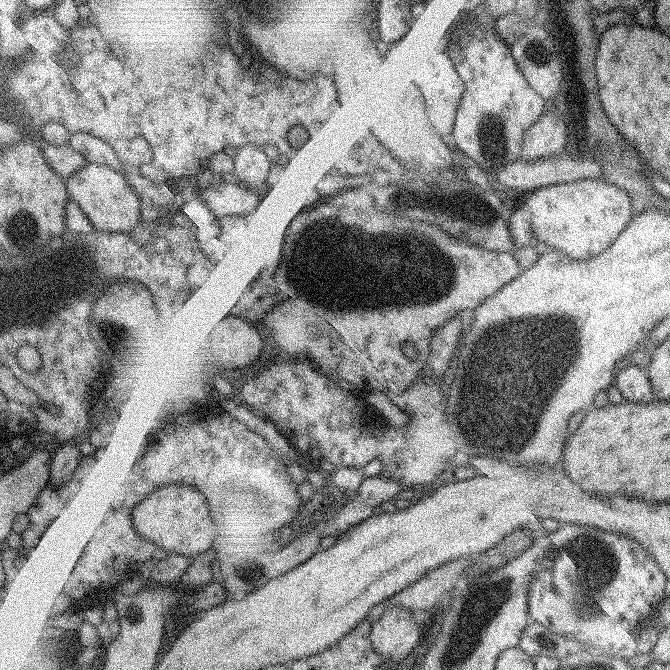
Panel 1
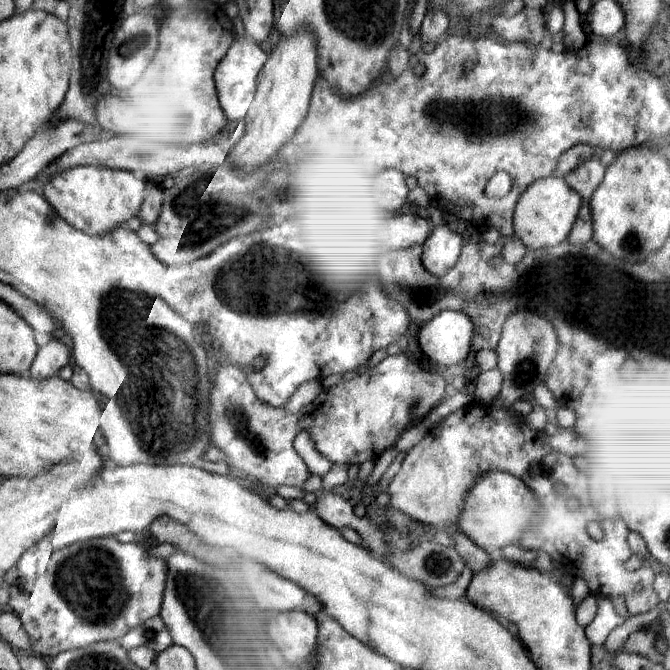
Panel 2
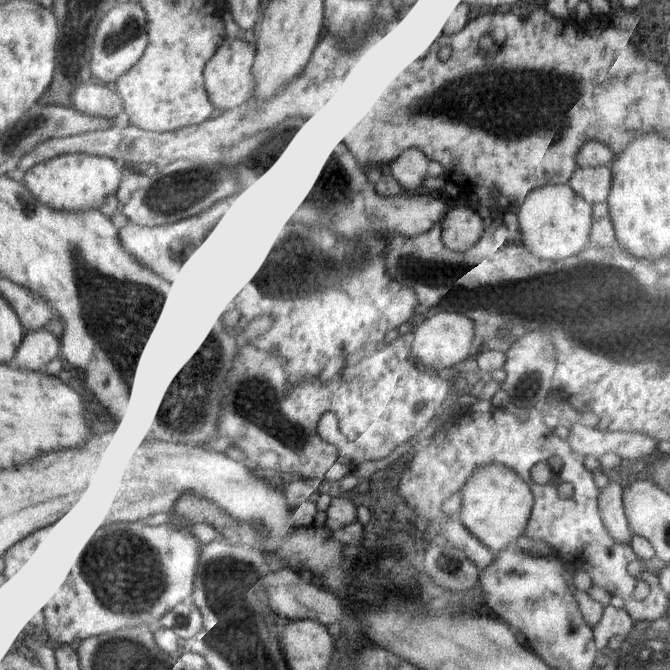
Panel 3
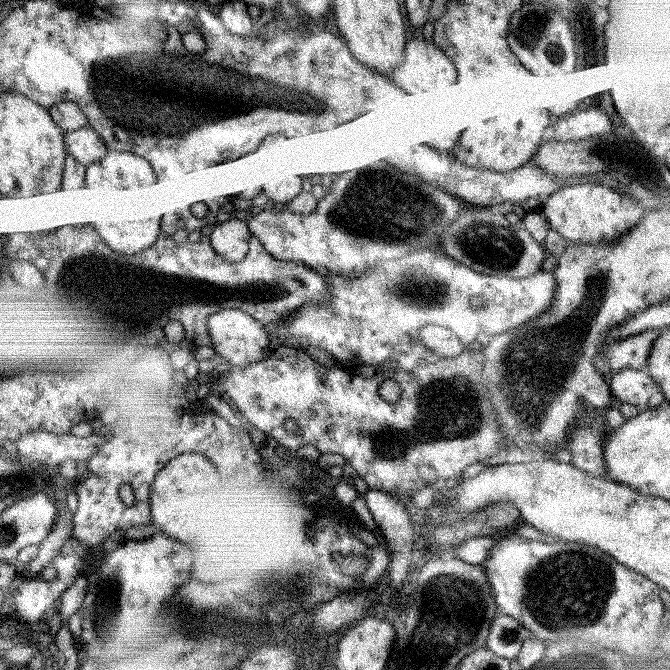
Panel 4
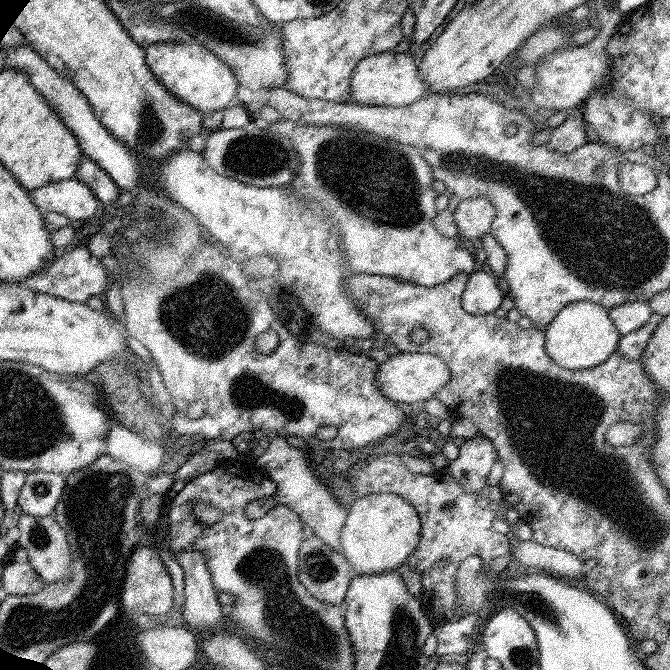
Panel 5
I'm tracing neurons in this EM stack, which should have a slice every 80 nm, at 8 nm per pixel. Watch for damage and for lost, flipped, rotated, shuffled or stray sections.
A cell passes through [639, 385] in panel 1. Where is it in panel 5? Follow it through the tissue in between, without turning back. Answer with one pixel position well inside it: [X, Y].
[74, 201]

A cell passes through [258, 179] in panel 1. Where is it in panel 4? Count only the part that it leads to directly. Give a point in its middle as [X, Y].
[282, 184]

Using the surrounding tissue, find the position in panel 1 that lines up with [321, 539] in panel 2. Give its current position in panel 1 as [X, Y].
[365, 543]

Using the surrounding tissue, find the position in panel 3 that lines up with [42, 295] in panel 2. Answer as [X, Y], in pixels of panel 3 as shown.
[27, 287]

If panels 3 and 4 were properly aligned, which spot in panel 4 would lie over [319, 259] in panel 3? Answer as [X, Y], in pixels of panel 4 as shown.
[379, 281]

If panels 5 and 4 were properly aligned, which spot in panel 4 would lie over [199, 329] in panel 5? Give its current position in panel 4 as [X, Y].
[456, 416]

